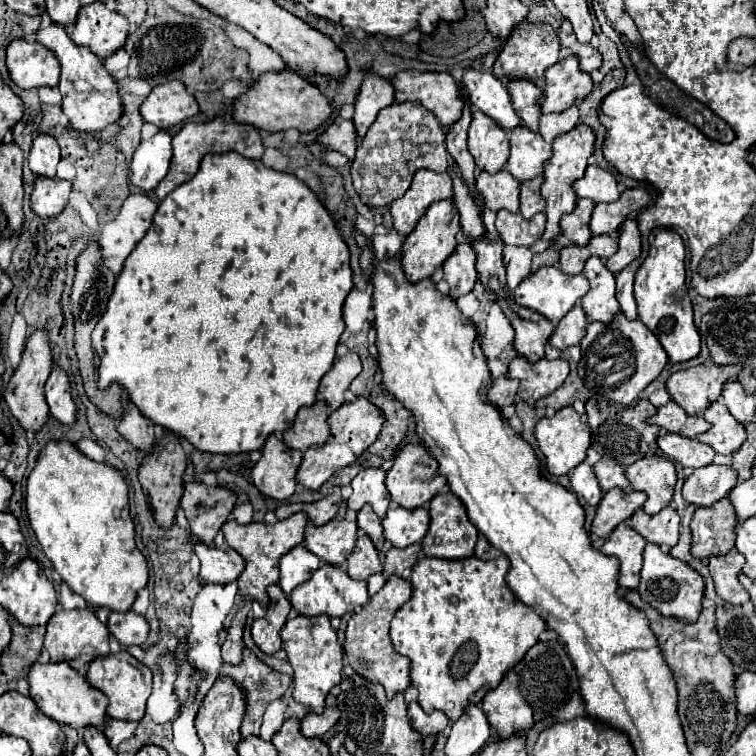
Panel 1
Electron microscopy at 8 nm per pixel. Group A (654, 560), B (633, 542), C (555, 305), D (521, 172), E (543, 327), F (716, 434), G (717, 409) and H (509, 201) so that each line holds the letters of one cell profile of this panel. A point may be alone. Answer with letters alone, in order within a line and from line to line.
A
B
C
D
E
F G
H

